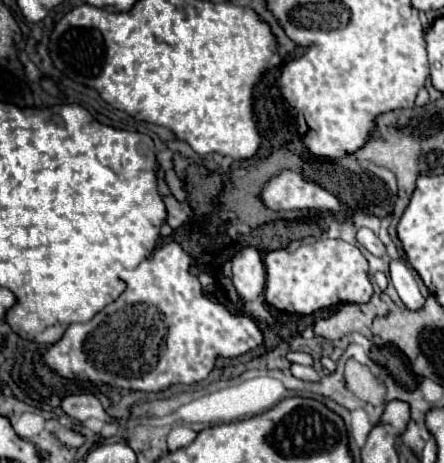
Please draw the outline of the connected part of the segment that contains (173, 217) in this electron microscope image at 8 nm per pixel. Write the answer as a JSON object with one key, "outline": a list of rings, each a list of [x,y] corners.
{"outline":[[[163,196],[163,202],[165,202],[165,208],[167,208],[165,222],[171,228],[179,228],[183,222],[187,222],[187,214],[183,212],[183,208],[179,206],[179,202],[173,196]]]}

